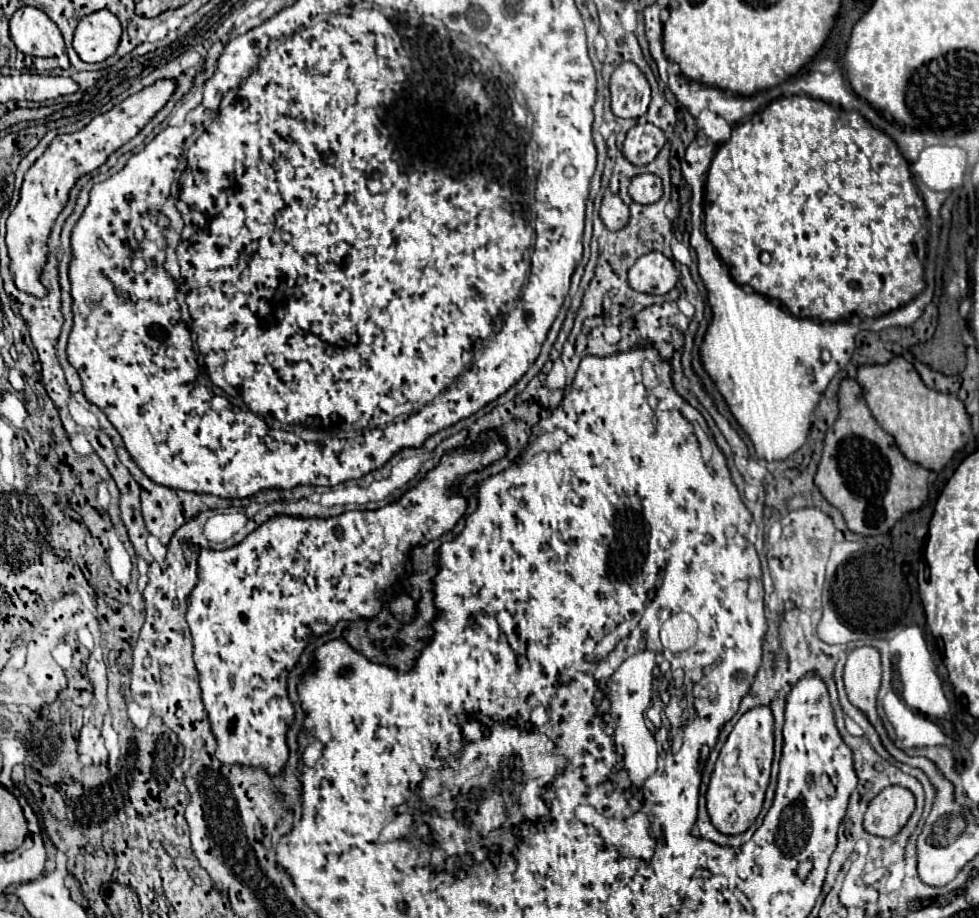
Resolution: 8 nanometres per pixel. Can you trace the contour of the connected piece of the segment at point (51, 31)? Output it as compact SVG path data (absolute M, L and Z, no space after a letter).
M21 7L11 17L11 41L21 53L33 57L59 57L65 53L61 31L35 7Z

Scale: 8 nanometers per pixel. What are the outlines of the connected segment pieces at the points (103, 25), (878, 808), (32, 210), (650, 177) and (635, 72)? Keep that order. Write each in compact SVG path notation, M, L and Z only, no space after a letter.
M107 9L83 17L75 29L73 49L85 63L101 63L111 57L121 41L121 23Z
M893 785L883 789L867 807L863 827L867 833L877 837L893 837L901 825L911 817L915 809L913 793L909 789Z
M157 81L155 85L145 87L141 93L127 97L121 105L113 107L111 111L95 117L81 131L55 137L55 141L43 153L43 157L39 157L33 163L33 167L25 173L25 181L21 187L21 199L7 219L7 249L13 261L15 285L21 291L33 293L37 297L45 295L45 287L41 285L41 281L37 281L37 269L45 265L45 257L47 257L45 239L57 215L65 207L69 199L69 191L75 185L75 181L99 169L113 151L117 151L123 143L133 139L149 123L149 119L169 101L173 89L175 89L173 81Z
M643 173L643 175L635 175L631 179L631 185L629 185L629 195L633 197L633 201L637 203L655 203L659 201L663 194L662 181L653 175L653 173Z
M631 61L621 63L609 83L611 91L611 111L617 117L641 117L647 113L651 91L645 75L639 71L639 67Z

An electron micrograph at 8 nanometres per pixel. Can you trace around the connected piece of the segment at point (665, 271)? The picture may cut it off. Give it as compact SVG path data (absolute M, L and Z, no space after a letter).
M653 251L639 257L629 269L629 285L639 293L665 295L679 281L679 271L663 253Z

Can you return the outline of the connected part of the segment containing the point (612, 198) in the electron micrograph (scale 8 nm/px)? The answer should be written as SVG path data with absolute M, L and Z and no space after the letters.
M607 189L603 203L601 203L601 209L599 209L599 215L601 215L601 221L605 223L607 229L619 231L629 221L629 207L621 201L621 197L617 197L615 193L611 193Z

